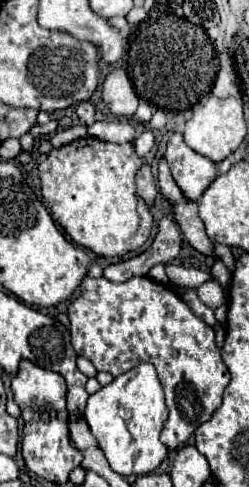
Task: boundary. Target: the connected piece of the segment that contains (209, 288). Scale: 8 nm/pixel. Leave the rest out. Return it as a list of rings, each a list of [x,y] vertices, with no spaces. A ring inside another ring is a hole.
[[[206,280],[202,286],[196,288],[196,294],[198,294],[198,298],[200,298],[206,306],[210,306],[212,310],[218,308],[218,306],[222,306],[222,304],[226,302],[224,290],[222,290],[222,286],[220,286],[216,280]]]

